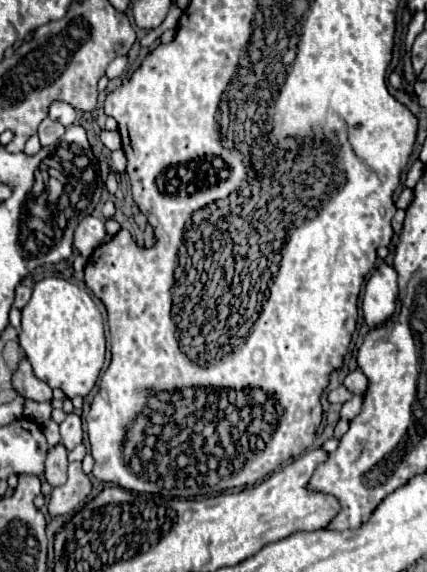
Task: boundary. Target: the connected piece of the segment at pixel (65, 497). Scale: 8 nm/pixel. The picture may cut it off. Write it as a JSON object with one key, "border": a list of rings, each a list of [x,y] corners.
{"border":[[[70,463],[68,467],[68,481],[60,487],[56,487],[48,499],[48,511],[50,515],[64,515],[78,505],[84,503],[92,489],[92,483],[88,475],[84,475],[80,463]]]}

